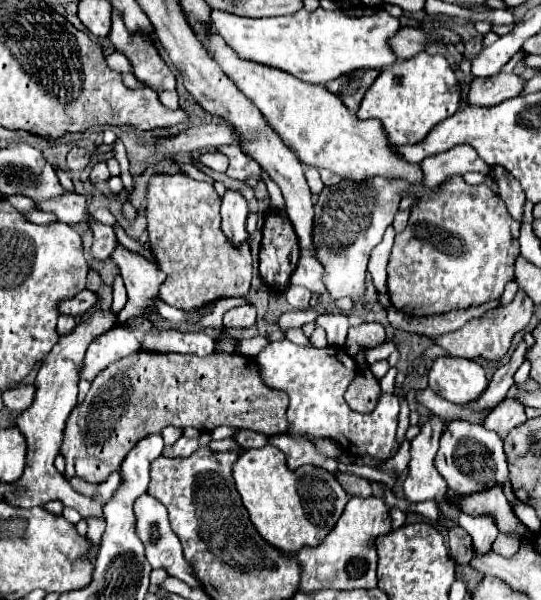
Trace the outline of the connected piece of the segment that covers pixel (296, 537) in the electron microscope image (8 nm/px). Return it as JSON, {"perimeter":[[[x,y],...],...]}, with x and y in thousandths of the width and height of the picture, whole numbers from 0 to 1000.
{"perimeter":[[[505,742],[457,748],[442,758],[431,775],[431,798],[445,835],[486,898],[530,922],[549,922],[560,908],[593,905],[645,835],[645,825],[612,788],[582,775],[538,785],[530,778],[527,755]]]}

